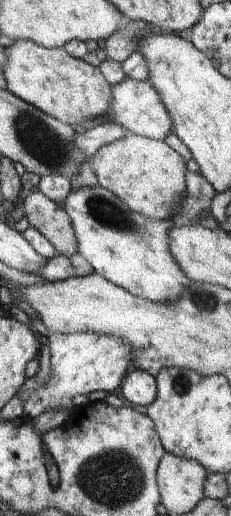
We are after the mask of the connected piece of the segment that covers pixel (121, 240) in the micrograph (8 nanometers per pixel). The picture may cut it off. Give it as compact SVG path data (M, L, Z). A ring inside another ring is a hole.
M100 184L72 190L63 201L80 254L94 271L135 295L151 302L175 304L191 279L180 269L169 248L172 220L153 220L132 211L117 195Z

